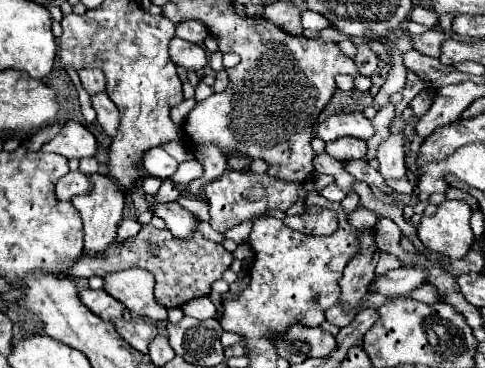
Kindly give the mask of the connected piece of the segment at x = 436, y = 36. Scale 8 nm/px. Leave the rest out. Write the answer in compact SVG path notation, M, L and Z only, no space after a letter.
M432 28L432 30L424 32L422 36L412 36L412 40L414 40L414 48L418 52L432 56L432 58L438 58L442 42L446 40L446 34L440 28Z

